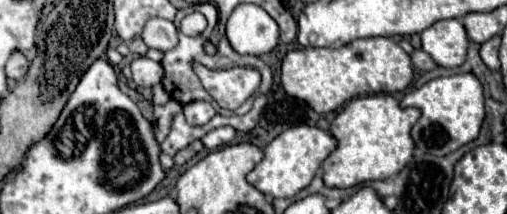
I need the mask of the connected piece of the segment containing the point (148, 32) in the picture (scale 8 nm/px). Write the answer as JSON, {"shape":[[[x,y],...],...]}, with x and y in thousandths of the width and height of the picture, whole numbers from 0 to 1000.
{"shape":[[[296,89],[280,136],[280,192],[296,229],[331,238],[351,201],[351,136],[331,89]]]}

